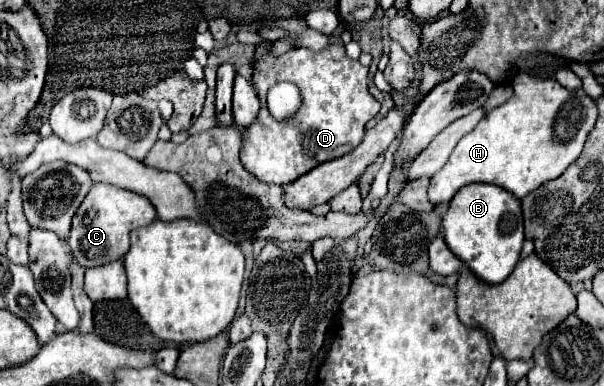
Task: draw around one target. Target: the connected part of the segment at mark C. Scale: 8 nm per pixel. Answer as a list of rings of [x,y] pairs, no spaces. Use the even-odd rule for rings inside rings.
[[[93,183],[77,213],[73,215],[69,247],[79,257],[83,267],[105,265],[107,261],[115,261],[115,257],[123,257],[129,249],[129,233],[131,229],[149,225],[157,217],[155,207],[141,195],[123,191],[115,185]]]

